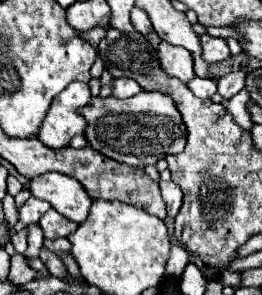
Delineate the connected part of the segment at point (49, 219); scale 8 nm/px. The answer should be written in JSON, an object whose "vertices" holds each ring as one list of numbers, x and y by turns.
{"vertices":[[48,209,40,221,38,221,42,233,46,239,58,239,58,237,68,237,70,233,74,233,74,229,78,227,78,223,62,217,56,209]]}

